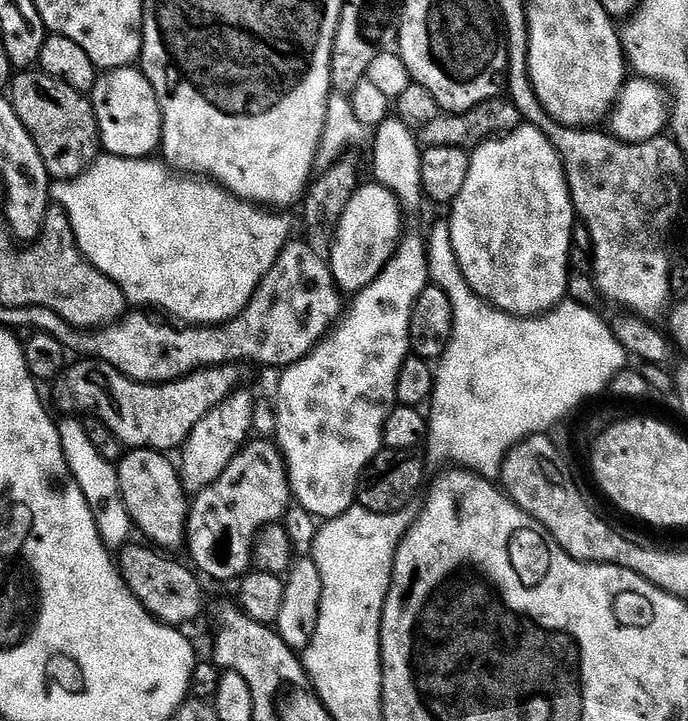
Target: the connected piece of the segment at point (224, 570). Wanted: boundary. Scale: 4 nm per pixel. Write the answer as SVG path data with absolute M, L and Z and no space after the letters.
M271 439L255 440L232 459L216 483L203 489L190 504L190 533L186 542L192 546L195 567L212 580L239 581L247 577L253 571L260 531L276 526L271 524L287 514L292 496L294 500L294 480L280 449Z

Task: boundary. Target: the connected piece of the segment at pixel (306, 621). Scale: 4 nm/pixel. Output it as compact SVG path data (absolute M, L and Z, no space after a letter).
M275 532L271 533L271 535L273 534L272 563L267 564L266 570L282 582L290 603L290 606L285 606L282 614L279 615L276 630L287 644L288 632L300 632L300 636L304 636L304 640L300 640L300 644L294 644L290 648L297 654L306 654L315 645L319 633L320 614L324 599L321 574L317 570L315 559L298 552L293 538L288 533Z

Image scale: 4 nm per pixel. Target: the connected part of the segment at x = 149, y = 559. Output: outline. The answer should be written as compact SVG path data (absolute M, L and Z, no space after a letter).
M129 542L118 552L120 575L124 577L128 591L134 594L134 598L138 598L138 602L142 602L142 606L151 616L155 616L163 624L185 626L184 624L190 623L191 620L198 619L204 612L204 592L200 589L201 577L191 567L188 569L186 565L171 560L168 557L171 555L147 543L136 543Z

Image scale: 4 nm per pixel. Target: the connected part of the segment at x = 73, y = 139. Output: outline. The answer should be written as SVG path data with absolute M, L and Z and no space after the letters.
M20 70L12 77L10 99L22 126L34 138L53 181L73 180L96 163L102 152L100 127L92 101L85 93L58 82L43 70Z

